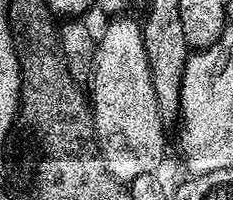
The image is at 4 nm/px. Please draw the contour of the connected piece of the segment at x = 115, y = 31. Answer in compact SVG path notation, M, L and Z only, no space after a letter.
M126 17L109 19L102 34L99 33L90 67L90 101L95 140L105 164L115 178L129 184L142 175L157 173L161 169L166 152L166 126L152 85L141 23Z

